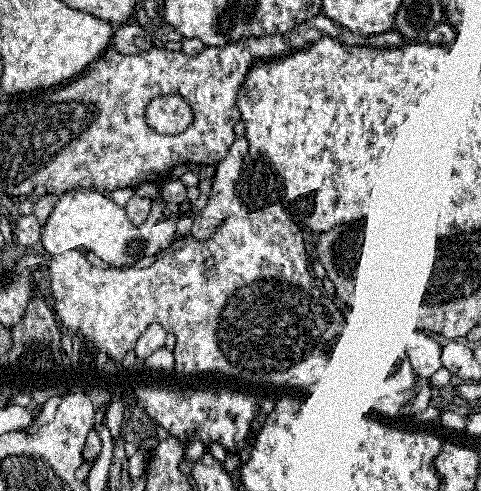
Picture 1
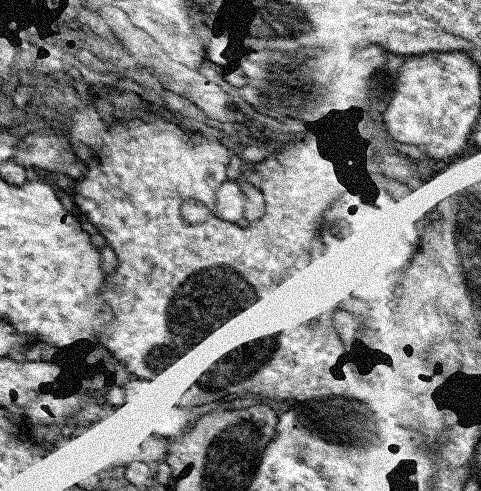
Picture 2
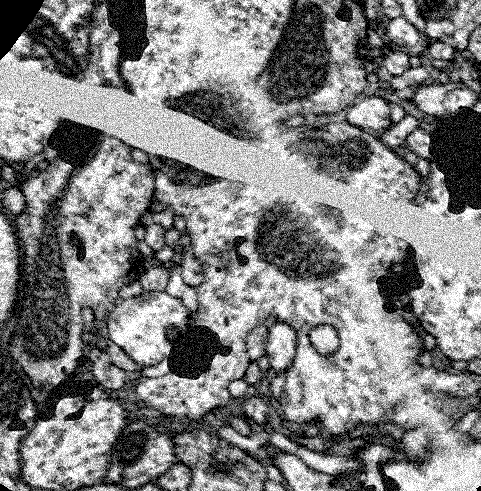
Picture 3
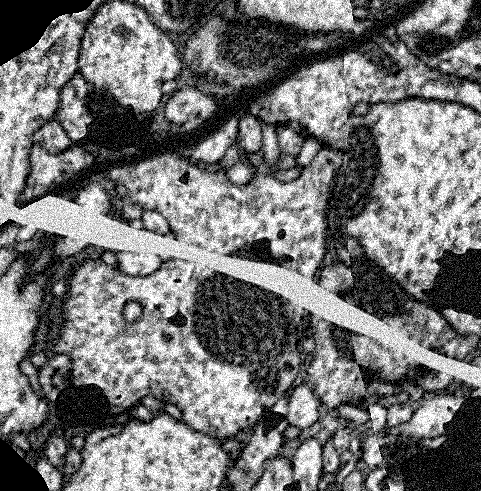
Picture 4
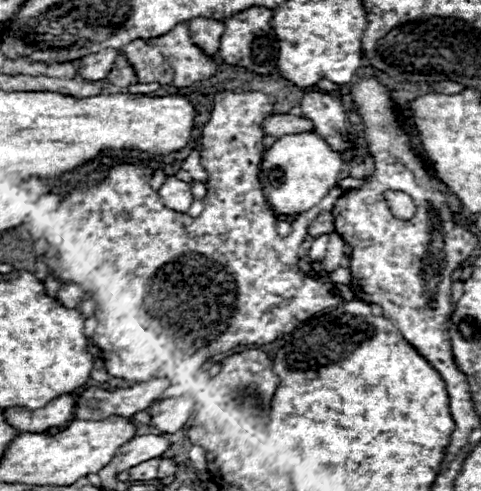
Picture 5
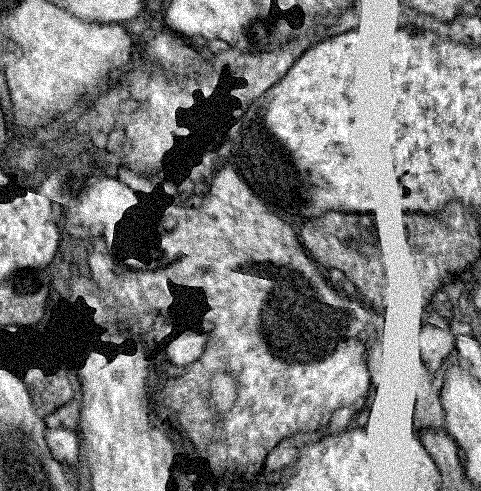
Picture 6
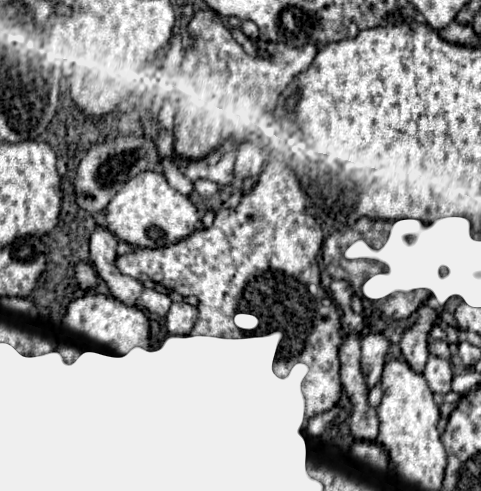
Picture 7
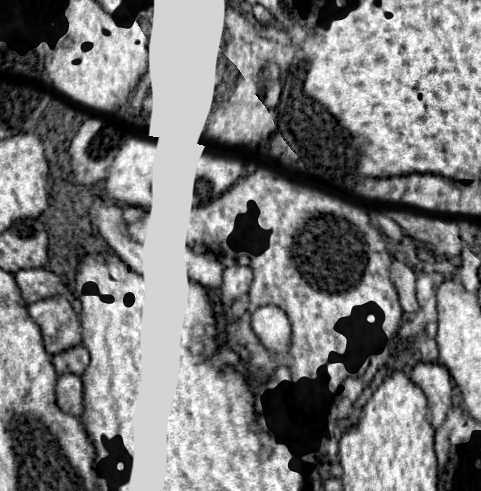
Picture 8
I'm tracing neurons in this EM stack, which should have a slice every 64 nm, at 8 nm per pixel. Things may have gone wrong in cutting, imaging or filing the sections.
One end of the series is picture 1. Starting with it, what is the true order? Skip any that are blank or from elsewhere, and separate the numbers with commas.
1, 2, 3, 4, 5, 6, 7, 8

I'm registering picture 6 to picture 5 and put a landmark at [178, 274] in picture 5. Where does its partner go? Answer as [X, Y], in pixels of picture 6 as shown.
[280, 336]

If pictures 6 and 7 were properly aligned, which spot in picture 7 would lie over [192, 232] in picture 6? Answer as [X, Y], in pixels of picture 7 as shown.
[224, 232]

